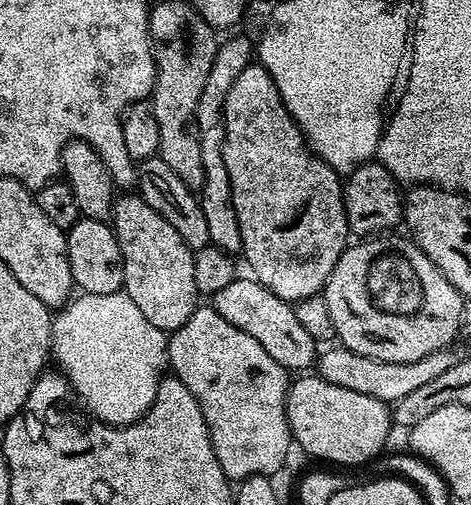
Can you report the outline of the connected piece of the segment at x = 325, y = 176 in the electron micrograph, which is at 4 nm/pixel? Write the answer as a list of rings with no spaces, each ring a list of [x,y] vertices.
[[[259,63],[247,65],[242,75],[234,79],[224,104],[224,126],[226,139],[222,155],[226,159],[226,175],[230,175],[234,215],[242,235],[242,258],[252,268],[251,276],[274,291],[278,299],[289,303],[317,296],[350,244],[341,174],[309,149],[304,133],[296,126],[286,103],[282,103],[274,79],[270,79]]]

